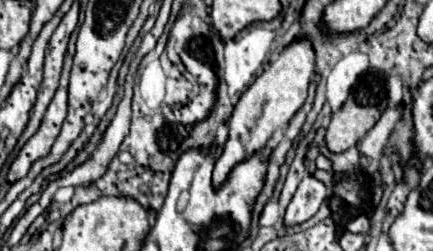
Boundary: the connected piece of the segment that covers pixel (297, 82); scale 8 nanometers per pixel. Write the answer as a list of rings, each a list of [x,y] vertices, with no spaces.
[[[301,38],[291,42],[285,50],[281,50],[277,60],[269,64],[261,76],[255,78],[255,82],[247,88],[247,92],[243,92],[243,96],[235,104],[231,118],[227,122],[229,136],[223,144],[223,152],[215,160],[213,180],[211,180],[215,190],[227,180],[235,164],[263,150],[271,140],[271,136],[297,114],[297,110],[303,106],[307,98],[307,86],[313,74],[315,74],[315,54],[313,54],[311,42],[307,38]]]

